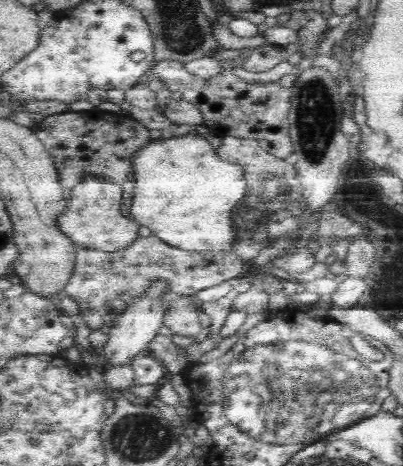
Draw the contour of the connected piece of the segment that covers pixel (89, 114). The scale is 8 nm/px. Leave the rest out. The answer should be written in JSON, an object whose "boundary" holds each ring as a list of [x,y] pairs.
{"boundary":[[[98,109],[84,110],[84,112],[68,111],[62,114],[54,114],[49,116],[48,119],[40,119],[37,135],[44,141],[45,151],[48,151],[53,159],[56,172],[66,190],[78,184],[78,181],[84,175],[96,175],[121,186],[128,180],[127,176],[131,171],[129,159],[132,152],[150,139],[149,130],[134,121],[130,114],[113,114]]]}

